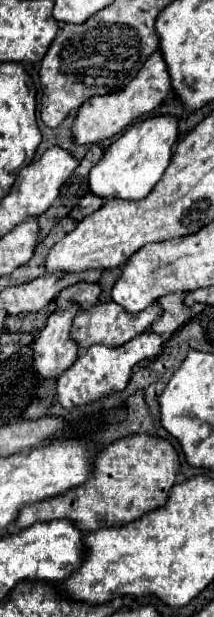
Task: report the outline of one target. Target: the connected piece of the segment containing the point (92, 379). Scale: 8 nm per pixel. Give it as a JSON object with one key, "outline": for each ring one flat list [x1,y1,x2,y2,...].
{"outline":[[144,331,142,335,134,337,130,343,124,343,120,347,106,347,106,345,88,347,88,351,84,351,82,357,78,357,76,363,58,377,56,395,58,395,60,405,62,407,86,405,90,401,102,399,104,395,110,395,112,391,122,391,130,379,130,369,134,367,134,363,160,355,162,347,164,347,162,335,152,333,152,331]]}

